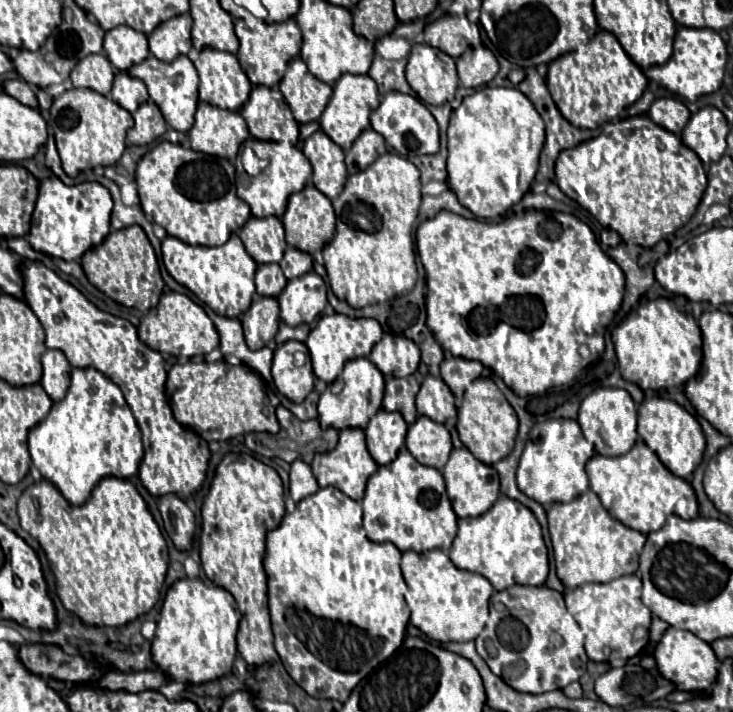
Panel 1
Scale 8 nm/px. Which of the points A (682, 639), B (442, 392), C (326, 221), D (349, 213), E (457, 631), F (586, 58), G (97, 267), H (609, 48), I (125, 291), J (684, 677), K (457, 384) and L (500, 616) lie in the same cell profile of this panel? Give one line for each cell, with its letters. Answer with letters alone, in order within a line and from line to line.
A J
B
C
D
E
F H
G I
K
L

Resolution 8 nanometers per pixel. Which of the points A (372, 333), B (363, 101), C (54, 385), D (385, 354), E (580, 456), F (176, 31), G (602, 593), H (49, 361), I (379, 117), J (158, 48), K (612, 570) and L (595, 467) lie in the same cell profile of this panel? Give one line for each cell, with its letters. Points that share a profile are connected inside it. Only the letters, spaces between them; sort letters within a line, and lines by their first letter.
A
B
C H
D
E
F J
G
I
K
L

